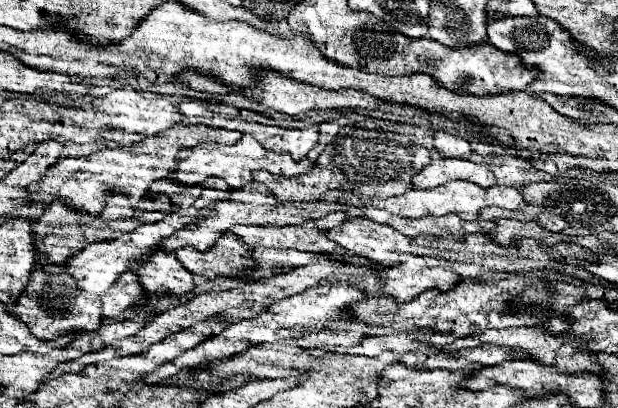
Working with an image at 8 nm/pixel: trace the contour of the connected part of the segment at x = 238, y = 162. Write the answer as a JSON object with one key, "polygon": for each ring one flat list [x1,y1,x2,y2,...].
{"polygon":[[241,136,231,146,205,142,205,144,193,146,193,148,183,148,179,152,179,168,175,172,171,172,169,178,183,186,193,186,193,184,203,184,203,180,209,176,217,176,217,178,223,178,233,190,239,190,245,184,249,184,251,172,255,172,255,170,267,170,273,176,291,178,291,176,299,176,299,174,307,172,311,166,313,166,313,162,309,162,307,158,303,158,301,162,295,162,289,154,277,154,277,152,265,150,253,136]]}

